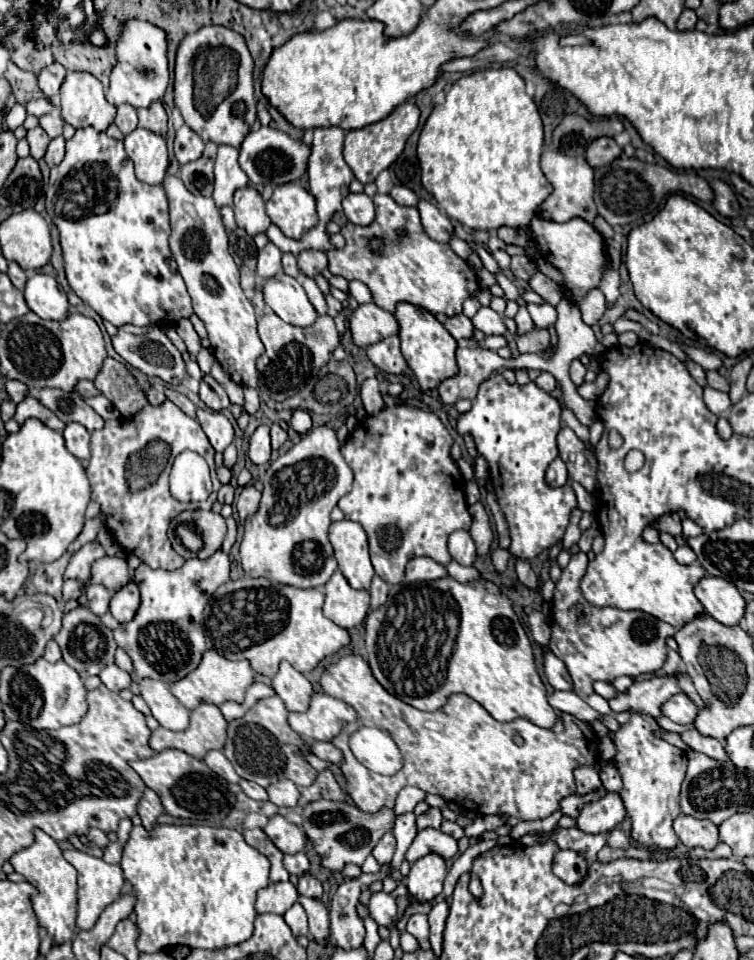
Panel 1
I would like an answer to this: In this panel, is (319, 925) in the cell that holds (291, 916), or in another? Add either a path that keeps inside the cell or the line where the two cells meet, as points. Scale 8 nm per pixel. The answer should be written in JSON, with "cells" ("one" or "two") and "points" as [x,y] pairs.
{"cells":"two","points":[[297,902],[300,902],[304,906],[304,909],[306,910],[306,915],[308,916],[309,923],[309,936]]}

